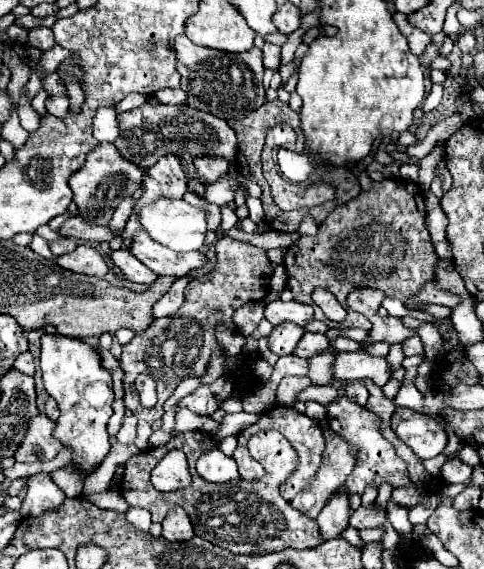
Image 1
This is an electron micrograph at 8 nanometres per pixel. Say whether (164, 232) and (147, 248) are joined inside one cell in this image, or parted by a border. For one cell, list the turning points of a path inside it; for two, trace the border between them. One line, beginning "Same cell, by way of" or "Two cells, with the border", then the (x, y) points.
Two cells, with the border (142, 230), (148, 233), (150, 238), (154, 239), (154, 242), (159, 242), (162, 246), (174, 250), (174, 252), (201, 251)

